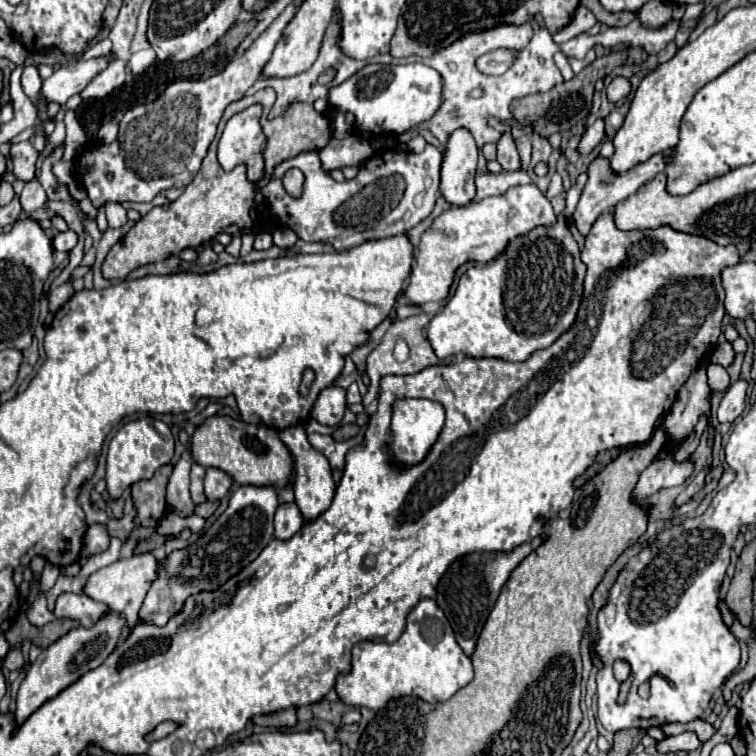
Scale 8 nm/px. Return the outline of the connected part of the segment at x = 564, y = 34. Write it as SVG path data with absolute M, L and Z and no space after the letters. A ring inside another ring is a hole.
M580 5L580 7L576 9L576 13L574 13L572 23L570 23L568 27L564 27L562 31L552 33L552 39L560 45L560 43L564 43L564 41L568 41L568 39L576 37L578 33L584 33L584 31L592 29L592 27L594 27L594 23L596 23L596 17L592 15L592 11L590 11L590 9L586 9L584 5Z

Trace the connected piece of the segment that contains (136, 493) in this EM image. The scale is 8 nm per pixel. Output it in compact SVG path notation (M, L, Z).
M172 465L160 467L150 481L132 485L132 503L136 507L134 523L154 529L166 515L166 485L172 475Z

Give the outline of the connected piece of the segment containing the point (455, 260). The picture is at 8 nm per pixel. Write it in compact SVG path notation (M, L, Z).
M536 185L512 187L504 195L488 197L464 207L452 207L434 219L432 227L422 235L418 245L418 259L412 267L406 295L412 303L424 305L428 301L442 301L448 297L456 269L468 261L490 263L506 251L508 243L516 237L528 235L532 229L544 225L552 227L556 213L550 201Z

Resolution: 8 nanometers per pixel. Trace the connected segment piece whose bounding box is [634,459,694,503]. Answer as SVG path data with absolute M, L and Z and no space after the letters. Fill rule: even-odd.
M660 459L652 461L640 475L636 487L634 487L634 501L640 503L646 497L666 489L666 487L678 487L684 485L686 479L694 471L694 461L676 461L676 459Z

